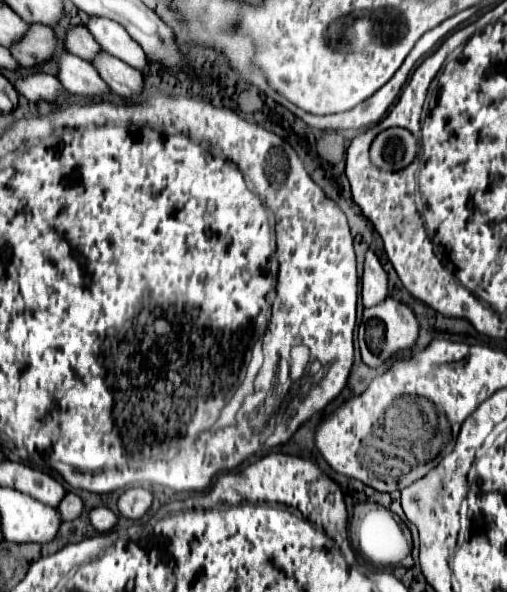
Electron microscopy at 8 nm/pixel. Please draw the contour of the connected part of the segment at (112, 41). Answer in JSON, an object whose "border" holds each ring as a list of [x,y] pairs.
{"border":[[[89,17],[87,29],[101,45],[101,49],[107,51],[109,55],[119,57],[121,61],[133,65],[135,69],[143,69],[147,65],[147,57],[141,45],[117,21],[111,21],[107,17]]]}

